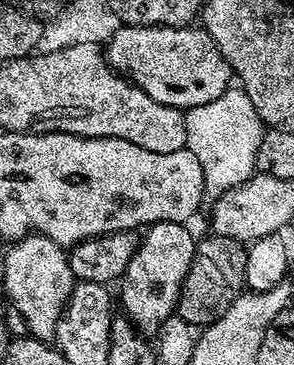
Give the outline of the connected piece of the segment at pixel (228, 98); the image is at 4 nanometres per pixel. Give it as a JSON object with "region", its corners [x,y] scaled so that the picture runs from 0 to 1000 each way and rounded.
{"region":[[[782,244],[759,266],[704,277],[704,288],[646,293],[629,304],[636,386],[629,400],[690,452],[697,529],[711,540],[769,534],[813,507],[837,501],[874,468],[881,386],[895,367],[895,340],[854,266],[816,244]]]}

